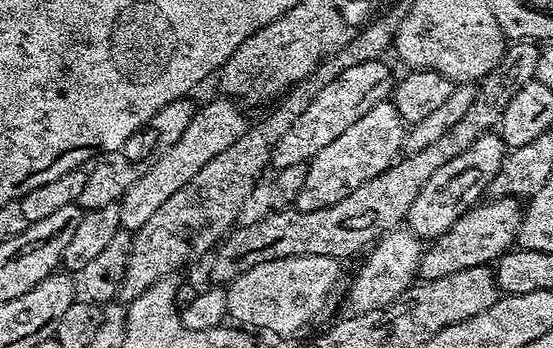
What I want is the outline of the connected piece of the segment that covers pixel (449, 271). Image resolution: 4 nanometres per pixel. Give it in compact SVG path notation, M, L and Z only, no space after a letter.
M491 197L480 200L445 235L436 237L424 248L419 260L418 276L425 281L441 279L453 275L456 271L465 271L469 267L491 265L499 260L508 249L516 244L519 228L523 222L524 206L518 197Z

